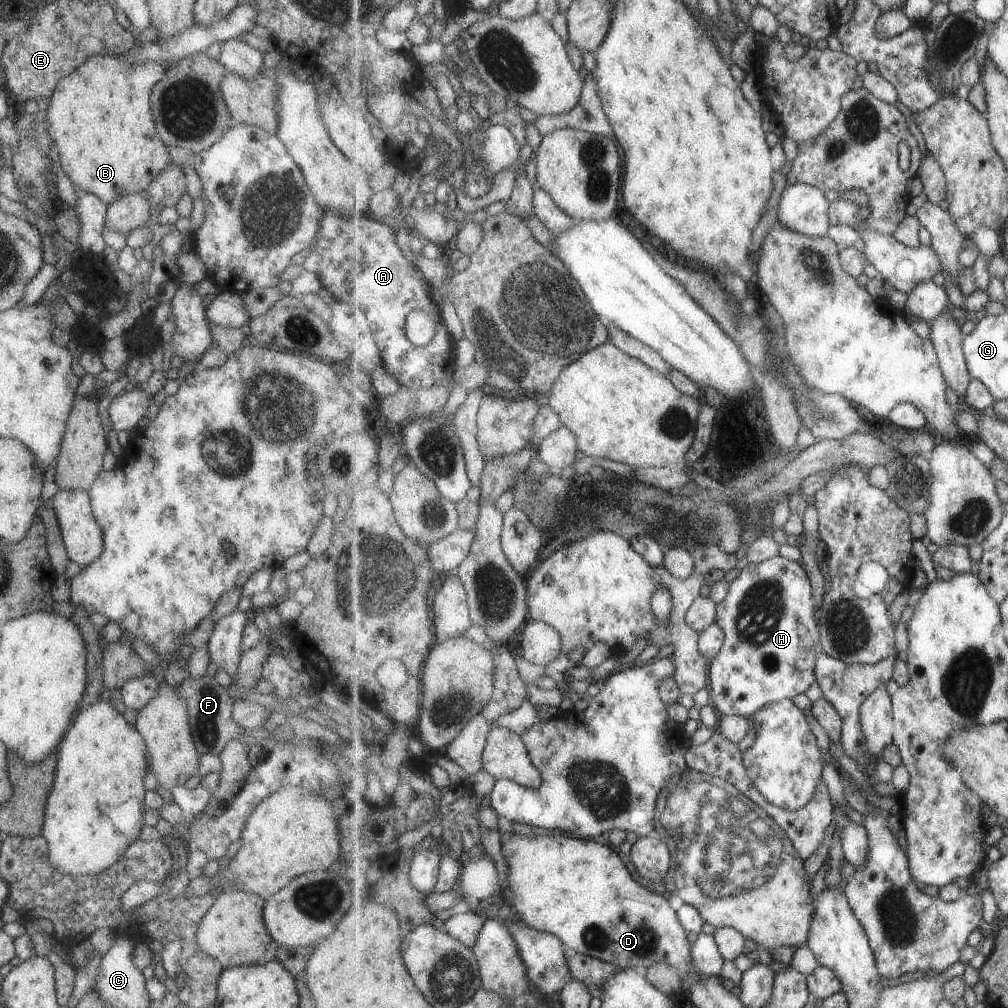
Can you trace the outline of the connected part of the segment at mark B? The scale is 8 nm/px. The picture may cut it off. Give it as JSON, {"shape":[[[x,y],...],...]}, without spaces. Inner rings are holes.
{"shape":[[[105,53],[101,55],[91,55],[81,64],[78,64],[72,73],[69,73],[67,76],[63,76],[62,79],[58,80],[54,92],[50,96],[49,104],[46,108],[48,135],[53,142],[55,142],[62,170],[73,185],[90,192],[93,196],[97,196],[97,198],[107,206],[125,195],[141,193],[142,190],[171,162],[169,153],[167,153],[166,144],[163,144],[157,136],[151,105],[152,86],[158,80],[162,79],[164,72],[164,68],[156,62],[143,61],[142,63],[130,63],[124,59],[123,55],[119,54],[108,55]]]}

